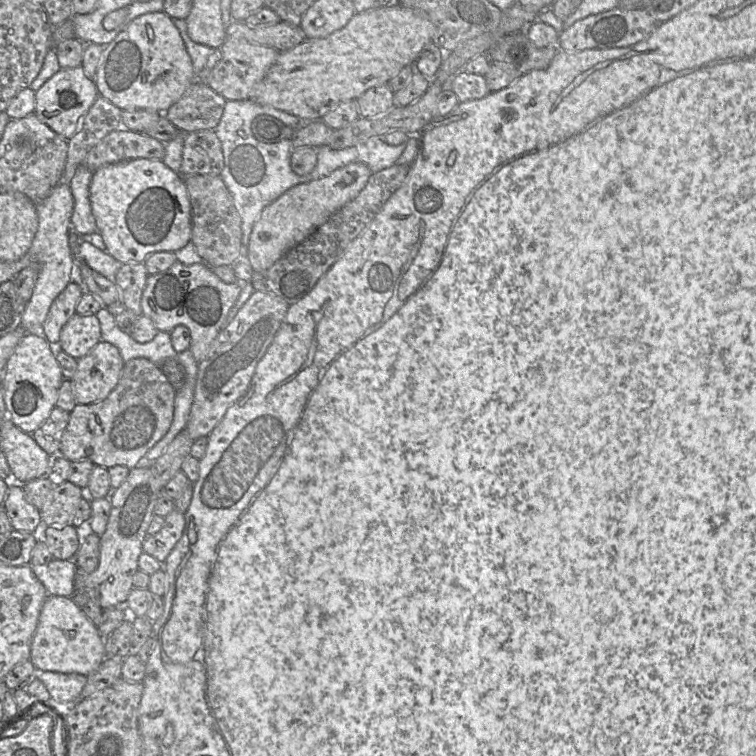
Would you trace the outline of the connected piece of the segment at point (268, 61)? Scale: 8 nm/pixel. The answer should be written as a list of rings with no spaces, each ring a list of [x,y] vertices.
[[[227,37],[219,49],[221,59],[211,70],[206,84],[226,101],[254,99],[256,86],[263,81],[266,73],[276,61],[279,51],[232,37]]]

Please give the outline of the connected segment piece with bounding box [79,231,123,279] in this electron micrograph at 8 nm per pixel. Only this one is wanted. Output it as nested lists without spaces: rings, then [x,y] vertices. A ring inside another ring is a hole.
[[[96,231],[80,236],[79,254],[84,262],[101,275],[114,279],[123,264],[108,254],[100,233]]]

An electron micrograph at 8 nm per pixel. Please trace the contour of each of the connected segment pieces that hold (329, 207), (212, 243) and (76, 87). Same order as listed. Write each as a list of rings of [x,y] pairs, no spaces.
[[[350,163],[323,178],[290,188],[266,206],[250,234],[248,258],[252,269],[255,272],[269,269],[291,248],[304,241],[335,212],[357,197],[371,174],[366,164]]]
[[[191,175],[184,177],[192,213],[191,242],[204,263],[213,266],[232,266],[240,254],[242,243],[241,218],[233,197],[220,175]]]
[[[82,65],[71,69],[60,68],[35,92],[34,113],[60,137],[69,140],[78,130],[80,122],[98,96],[94,79],[85,74]]]

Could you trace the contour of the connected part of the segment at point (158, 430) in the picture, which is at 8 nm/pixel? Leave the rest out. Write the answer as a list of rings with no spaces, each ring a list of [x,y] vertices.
[[[140,357],[125,362],[117,385],[105,399],[75,405],[61,438],[60,452],[70,462],[90,461],[105,468],[135,468],[170,429],[176,391],[152,361]]]

